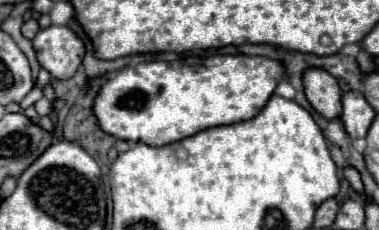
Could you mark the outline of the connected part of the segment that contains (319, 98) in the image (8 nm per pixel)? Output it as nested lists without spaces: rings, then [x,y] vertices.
[[[320,68],[304,72],[304,92],[312,108],[328,120],[342,114],[342,90],[334,76]]]

